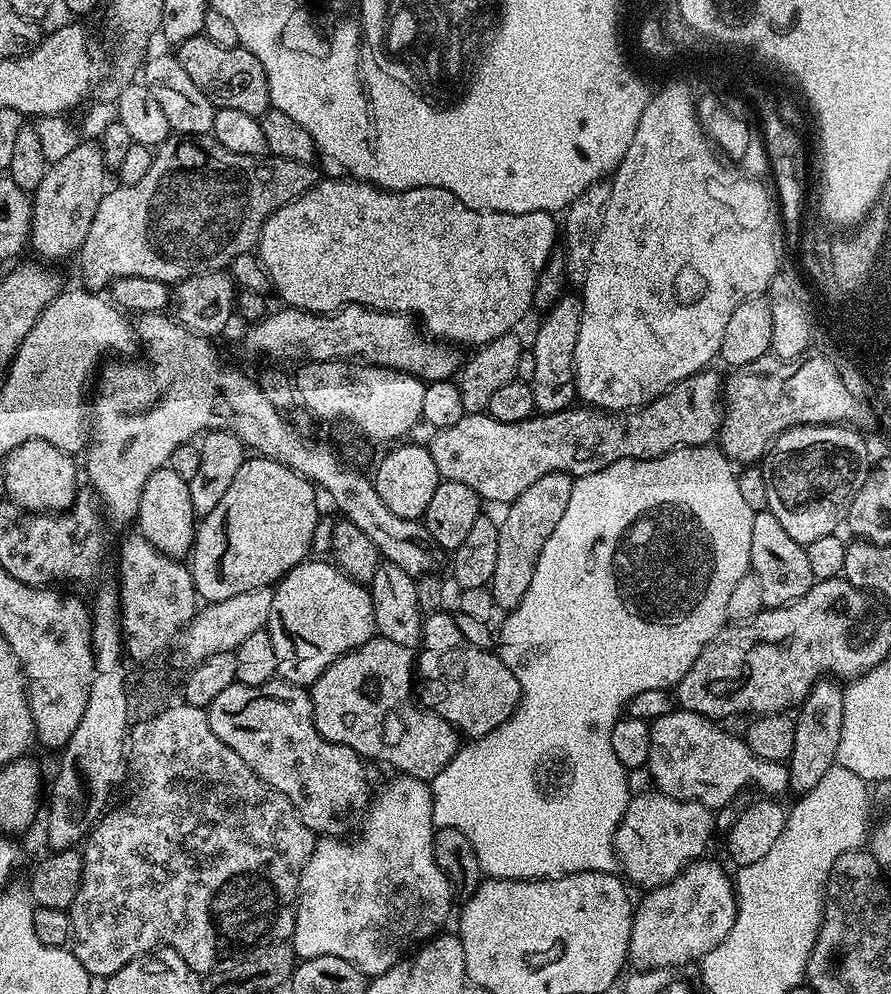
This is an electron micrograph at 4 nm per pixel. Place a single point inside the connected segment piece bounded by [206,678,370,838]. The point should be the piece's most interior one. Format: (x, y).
(271, 727)

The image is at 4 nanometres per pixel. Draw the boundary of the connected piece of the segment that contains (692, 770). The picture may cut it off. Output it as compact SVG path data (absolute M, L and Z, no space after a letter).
M673 710L651 721L651 726L646 772L665 796L719 810L736 795L751 789L751 784L757 784L768 798L780 798L789 791L787 763L760 759L744 739L739 735L727 736L721 725L709 717Z

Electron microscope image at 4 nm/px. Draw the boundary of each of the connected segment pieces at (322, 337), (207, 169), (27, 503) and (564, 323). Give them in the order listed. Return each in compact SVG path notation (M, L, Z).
M345 304L336 312L303 312L301 308L281 307L281 312L271 314L251 325L244 336L244 348L256 356L269 356L269 361L300 360L347 360L349 362L367 362L380 368L395 368L417 376L420 380L450 380L459 373L462 367L461 349L448 342L437 342L422 331L421 325L413 317L403 312L382 312L378 308L368 308L365 304Z
M200 134L195 138L169 138L164 144L155 149L150 170L138 182L133 184L120 184L116 188L109 187L104 193L102 202L98 202L98 211L94 213L94 222L90 222L90 230L86 234L86 242L82 242L78 253L80 260L80 272L84 275L83 283L92 290L104 290L118 278L154 278L158 282L175 286L181 280L191 276L201 276L207 272L218 272L227 269L238 254L246 254L253 251L260 243L260 231L265 222L282 206L286 206L292 200L297 200L304 192L309 192L318 182L315 163L299 164L293 160L287 160L281 156L269 155L267 158L257 158L246 154L234 154L226 150L211 135Z
M31 440L22 442L22 446L14 446L14 450L10 450L2 460L2 471L6 474L7 499L29 512L65 512L76 501L78 491L78 464L72 460L75 459L69 453L58 450L58 446L50 446L50 442Z
M565 294L553 308L543 313L544 321L537 326L536 337L530 344L530 351L534 354L534 378L530 383L536 412L540 414L561 412L564 408L571 408L577 399L572 355L574 346L578 342L582 300L579 295L572 295Z

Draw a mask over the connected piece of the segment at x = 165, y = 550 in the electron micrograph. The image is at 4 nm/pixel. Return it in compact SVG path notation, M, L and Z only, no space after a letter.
M167 466L150 474L146 486L142 486L142 502L135 523L140 524L139 535L144 536L162 554L184 558L191 553L196 540L198 517L190 502L190 486L180 475Z

